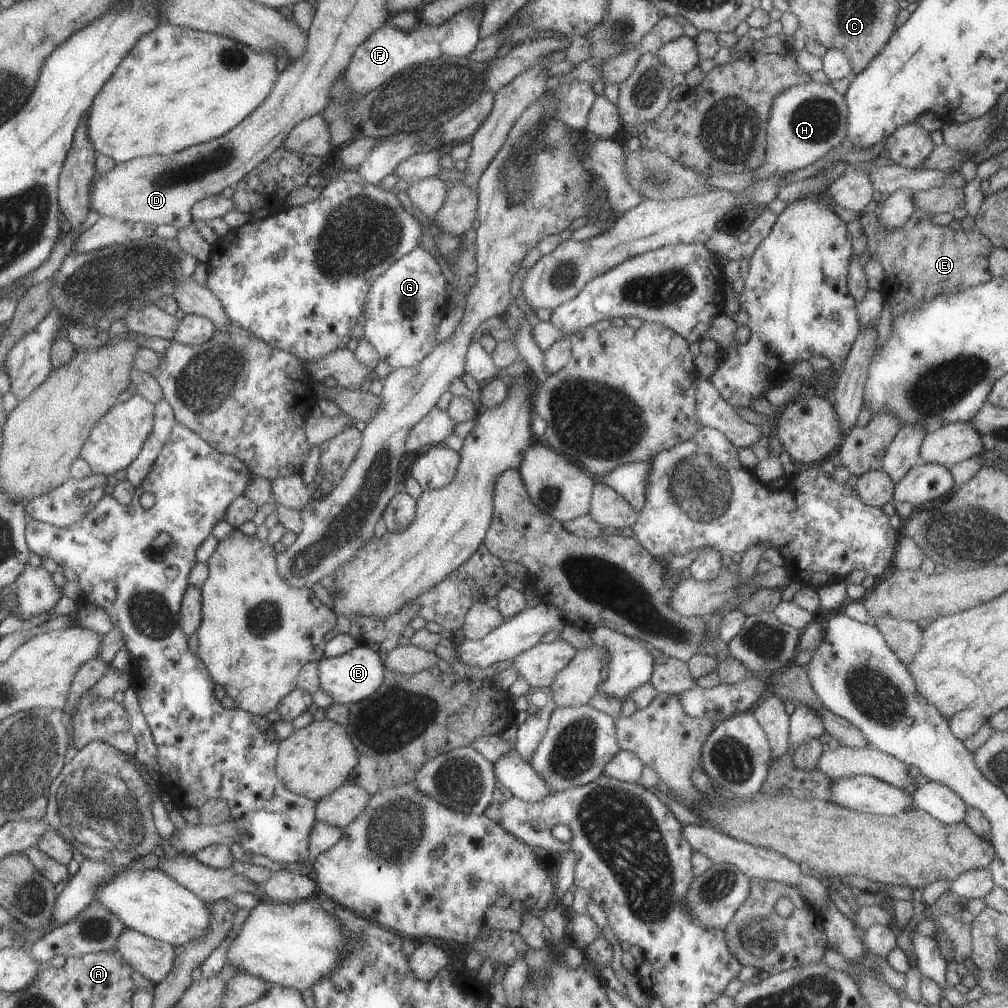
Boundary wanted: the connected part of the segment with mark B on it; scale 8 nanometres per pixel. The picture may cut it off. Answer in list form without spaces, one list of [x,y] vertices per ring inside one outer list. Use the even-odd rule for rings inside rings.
[[[357,645],[339,656],[323,656],[317,661],[319,688],[335,704],[348,705],[369,696],[383,682],[383,658],[369,645]]]

